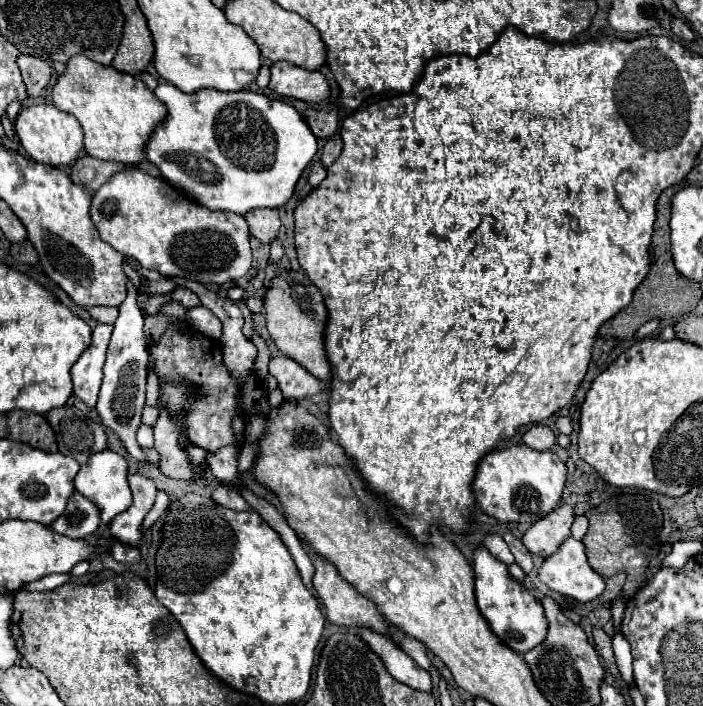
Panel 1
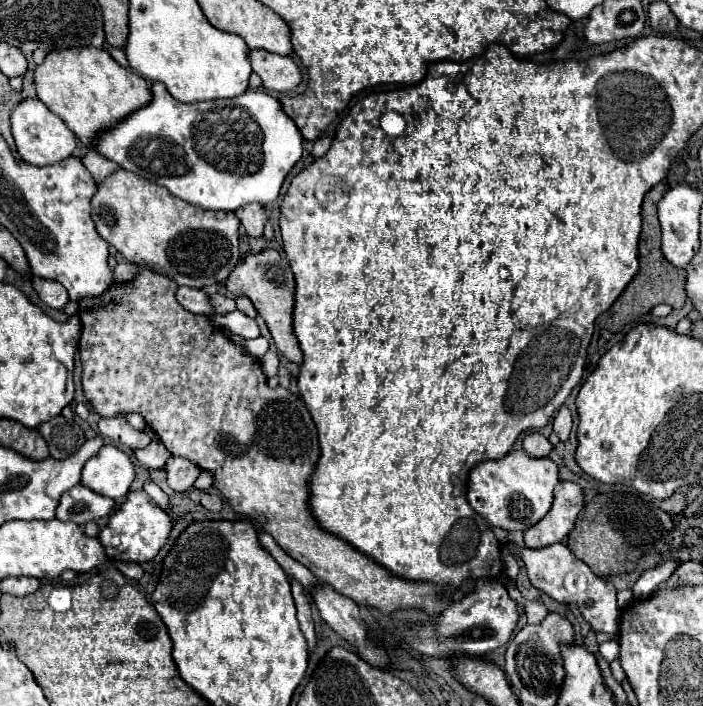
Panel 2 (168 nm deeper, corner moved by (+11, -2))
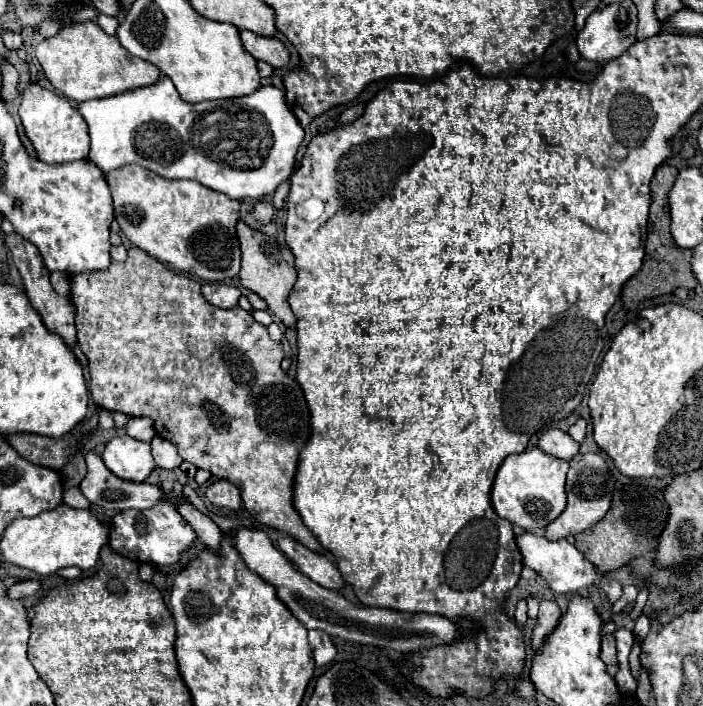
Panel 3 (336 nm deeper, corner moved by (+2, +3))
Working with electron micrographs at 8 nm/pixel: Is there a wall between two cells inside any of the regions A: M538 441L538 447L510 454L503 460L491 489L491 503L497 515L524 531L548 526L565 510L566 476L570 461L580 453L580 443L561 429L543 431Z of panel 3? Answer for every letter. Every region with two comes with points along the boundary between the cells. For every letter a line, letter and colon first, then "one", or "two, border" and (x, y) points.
A: two, border (537, 447), (546, 453), (569, 461)

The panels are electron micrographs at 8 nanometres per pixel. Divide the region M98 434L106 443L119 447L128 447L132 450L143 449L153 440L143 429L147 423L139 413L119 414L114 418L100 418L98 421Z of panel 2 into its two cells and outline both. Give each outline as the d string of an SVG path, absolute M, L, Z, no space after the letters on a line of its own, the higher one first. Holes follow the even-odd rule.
M125 413L119 414L119 416L121 419L125 419L133 429L143 431L147 426L146 420L144 420L144 417L141 417L139 413Z
M120 416L114 418L100 418L98 421L98 434L106 440L106 443L119 447L128 447L132 450L143 449L153 440L144 431L133 429L125 419Z

